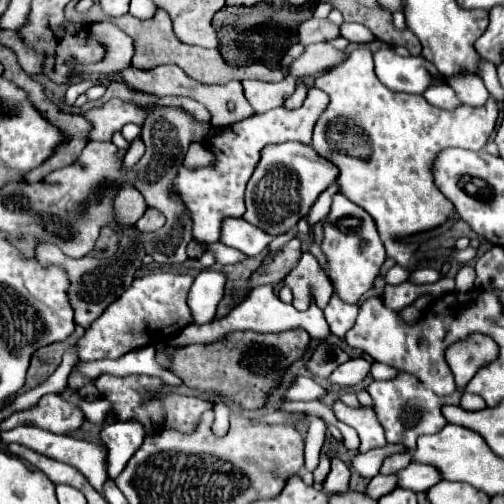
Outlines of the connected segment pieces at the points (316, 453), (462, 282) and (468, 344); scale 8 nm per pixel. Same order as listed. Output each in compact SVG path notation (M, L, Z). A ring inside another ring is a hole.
M311 417L305 438L305 468L313 472L319 463L320 451L325 438L326 426L322 418Z
M470 264L460 266L460 270L458 270L456 278L454 278L456 290L458 292L470 292L472 286L474 286L474 278L476 278L476 272L474 272L474 268Z
M471 334L465 341L451 345L445 358L454 370L456 384L464 386L486 362L498 358L498 344L488 335Z

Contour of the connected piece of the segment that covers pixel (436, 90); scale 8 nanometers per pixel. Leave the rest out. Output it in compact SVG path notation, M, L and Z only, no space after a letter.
M442 84L442 86L430 86L426 92L424 92L424 98L438 106L438 108L458 108L462 102L458 100L456 92L448 86L448 84Z

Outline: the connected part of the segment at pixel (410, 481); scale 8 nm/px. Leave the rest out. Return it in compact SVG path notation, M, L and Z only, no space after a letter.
M412 462L404 470L398 472L398 486L410 488L414 492L426 492L430 486L442 482L442 474L434 470L432 466L422 466L418 462Z

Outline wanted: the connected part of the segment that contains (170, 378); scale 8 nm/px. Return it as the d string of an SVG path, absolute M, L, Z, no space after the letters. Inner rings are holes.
M144 346L138 350L132 350L116 360L96 360L90 364L82 364L82 372L88 374L88 378L98 378L100 374L114 374L114 376L130 376L130 374L146 374L146 376L158 376L164 378L170 386L180 386L182 382L172 374L166 372L154 356L154 346Z

